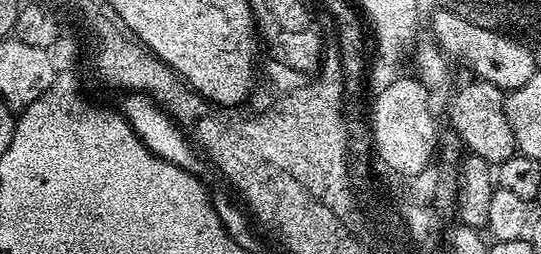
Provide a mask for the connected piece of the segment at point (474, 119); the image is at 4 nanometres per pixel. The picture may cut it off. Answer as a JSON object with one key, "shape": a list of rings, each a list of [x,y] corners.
{"shape":[[[477,78],[471,81],[471,84],[464,85],[450,102],[450,124],[454,127],[453,135],[460,141],[463,149],[467,148],[465,151],[469,155],[484,158],[491,166],[503,164],[508,158],[516,155],[514,135],[506,117],[506,96],[502,89],[492,86],[492,82]]]}

